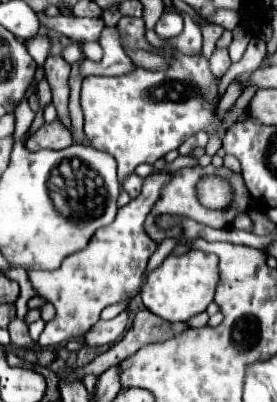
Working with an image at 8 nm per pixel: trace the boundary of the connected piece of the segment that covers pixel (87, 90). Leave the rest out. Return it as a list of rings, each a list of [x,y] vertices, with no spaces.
[[[171,46],[171,58],[167,58],[167,70],[147,70],[131,72],[123,76],[89,76],[81,88],[81,108],[85,114],[85,136],[97,150],[109,152],[119,168],[119,180],[131,174],[139,164],[155,164],[161,156],[177,150],[187,138],[205,130],[209,136],[217,136],[223,126],[223,118],[217,116],[217,106],[221,102],[219,78],[209,70],[209,60],[199,52],[187,56]]]

